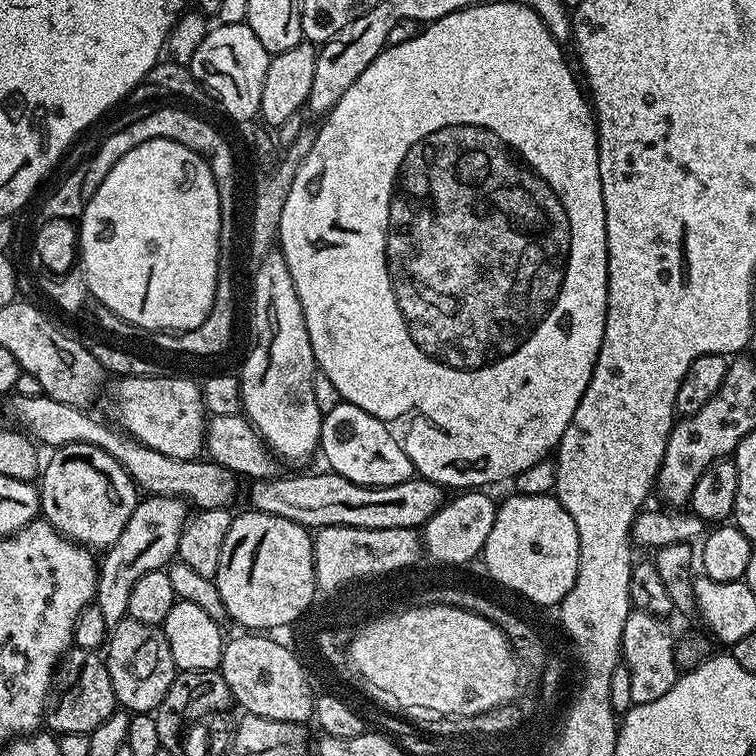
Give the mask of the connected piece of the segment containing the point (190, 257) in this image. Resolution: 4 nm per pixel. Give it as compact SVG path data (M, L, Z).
M151 140L142 142L142 146L134 146L134 150L130 150L130 154L126 154L126 158L122 158L122 162L118 162L118 166L110 170L110 174L106 174L106 182L98 186L98 194L94 194L94 198L86 201L83 215L78 220L78 260L82 265L91 299L96 299L101 309L108 309L137 330L156 328L155 330L179 334L202 326L202 322L206 322L206 314L210 314L214 306L216 297L216 283L220 273L220 222L218 186L214 182L214 174L201 156L194 154L194 150L169 140Z

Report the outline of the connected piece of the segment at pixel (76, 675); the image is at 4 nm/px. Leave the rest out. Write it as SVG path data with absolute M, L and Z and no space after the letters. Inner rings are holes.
M69 648L54 677L50 703L46 709L47 727L56 734L90 734L98 726L102 726L102 722L106 722L106 718L110 718L110 714L117 711L117 708L105 657L90 648Z

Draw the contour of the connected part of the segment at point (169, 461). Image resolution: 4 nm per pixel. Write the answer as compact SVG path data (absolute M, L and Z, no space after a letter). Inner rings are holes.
M16 394L11 397L11 400L12 412L25 424L23 427L41 445L43 445L42 443L49 444L49 449L55 450L74 442L86 442L90 446L98 446L98 450L106 450L106 454L110 454L110 458L114 458L114 462L122 465L141 493L148 496L181 497L197 509L231 509L233 507L232 503L236 500L238 477L236 473L226 470L220 464L213 464L207 458L179 460L170 458L166 454L158 454L158 450L150 450L145 444L137 443L132 437L118 431L111 423L103 424L102 421L87 416L84 408L76 408L66 402L58 402L43 394L38 396Z

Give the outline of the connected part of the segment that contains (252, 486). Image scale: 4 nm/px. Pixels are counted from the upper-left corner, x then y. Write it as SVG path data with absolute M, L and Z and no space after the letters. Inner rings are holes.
M323 470L309 476L277 475L271 480L254 480L247 486L248 500L257 512L290 518L309 530L346 526L347 528L414 528L423 529L444 505L445 489L433 480L413 478L398 486L366 486L350 482L337 472Z

